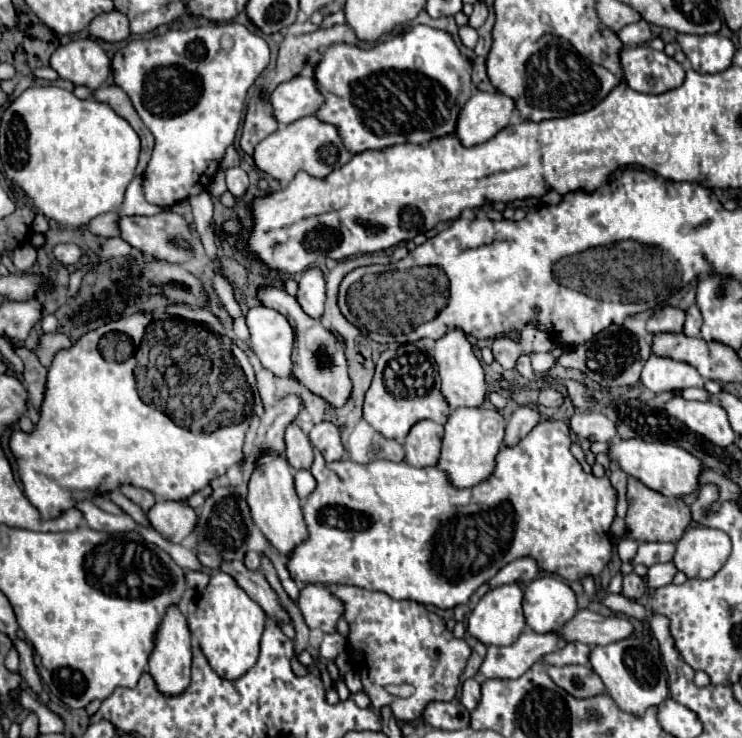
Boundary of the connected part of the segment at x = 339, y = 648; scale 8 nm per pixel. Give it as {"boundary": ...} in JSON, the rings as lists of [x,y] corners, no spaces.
{"boundary":[[[339,632],[325,634],[325,636],[323,636],[323,642],[321,642],[321,646],[319,646],[321,658],[325,658],[325,660],[335,660],[343,650],[345,650],[345,638],[343,638]]]}

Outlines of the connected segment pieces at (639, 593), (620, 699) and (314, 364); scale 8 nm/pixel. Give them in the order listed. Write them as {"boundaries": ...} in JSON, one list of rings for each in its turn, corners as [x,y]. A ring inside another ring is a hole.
{"boundaries":[[[[631,572],[631,574],[627,574],[625,578],[623,578],[623,596],[625,598],[629,598],[629,600],[639,600],[639,598],[643,598],[645,596],[645,592],[647,592],[647,584],[645,584],[645,580],[641,578],[641,576],[637,576],[635,572]]],[[[625,638],[607,646],[595,646],[591,650],[591,666],[601,676],[605,692],[615,700],[615,704],[637,718],[641,718],[647,708],[659,706],[669,696],[661,650],[647,638]]],[[[265,286],[265,288],[259,290],[259,300],[261,300],[261,304],[281,312],[289,320],[289,324],[293,326],[293,332],[295,332],[293,374],[295,374],[295,378],[301,384],[305,384],[313,394],[317,394],[325,402],[329,402],[333,408],[345,406],[347,398],[351,396],[351,376],[349,376],[349,370],[347,370],[345,350],[343,350],[343,344],[339,342],[339,338],[331,330],[327,330],[319,320],[307,316],[303,312],[303,308],[299,306],[297,298],[289,296],[283,290]]]]}

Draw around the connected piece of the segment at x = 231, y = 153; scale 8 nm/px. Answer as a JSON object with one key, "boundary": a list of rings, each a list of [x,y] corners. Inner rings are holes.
{"boundary":[[[229,146],[227,152],[225,152],[225,158],[221,160],[221,166],[223,168],[231,168],[231,166],[239,166],[239,162],[241,162],[239,152],[235,150],[235,146]]]}

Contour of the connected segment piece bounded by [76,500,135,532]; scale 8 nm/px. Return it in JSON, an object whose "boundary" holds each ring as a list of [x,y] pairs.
{"boundary":[[[82,500],[77,503],[77,508],[85,514],[85,524],[91,526],[93,530],[101,532],[129,532],[135,530],[135,520],[129,514],[109,514],[97,508],[91,500]]]}

